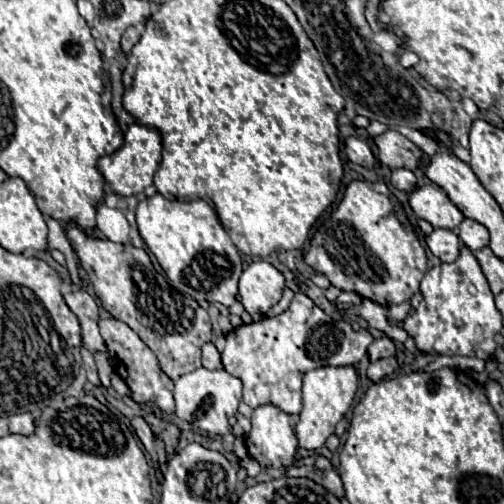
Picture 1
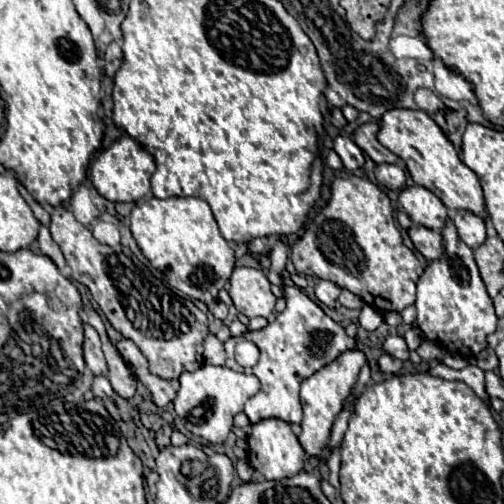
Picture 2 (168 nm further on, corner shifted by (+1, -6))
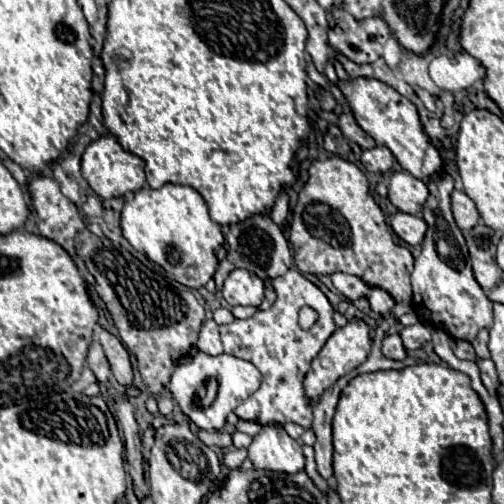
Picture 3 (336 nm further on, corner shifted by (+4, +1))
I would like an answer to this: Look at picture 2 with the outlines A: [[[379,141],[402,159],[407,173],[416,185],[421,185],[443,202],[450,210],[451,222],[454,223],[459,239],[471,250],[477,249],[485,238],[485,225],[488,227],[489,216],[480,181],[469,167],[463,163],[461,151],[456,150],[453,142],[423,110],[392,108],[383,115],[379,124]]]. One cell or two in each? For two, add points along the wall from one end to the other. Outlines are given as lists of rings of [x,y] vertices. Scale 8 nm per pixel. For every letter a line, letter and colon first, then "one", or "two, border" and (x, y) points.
A: two, border (450, 210), (468, 210), (487, 221)

